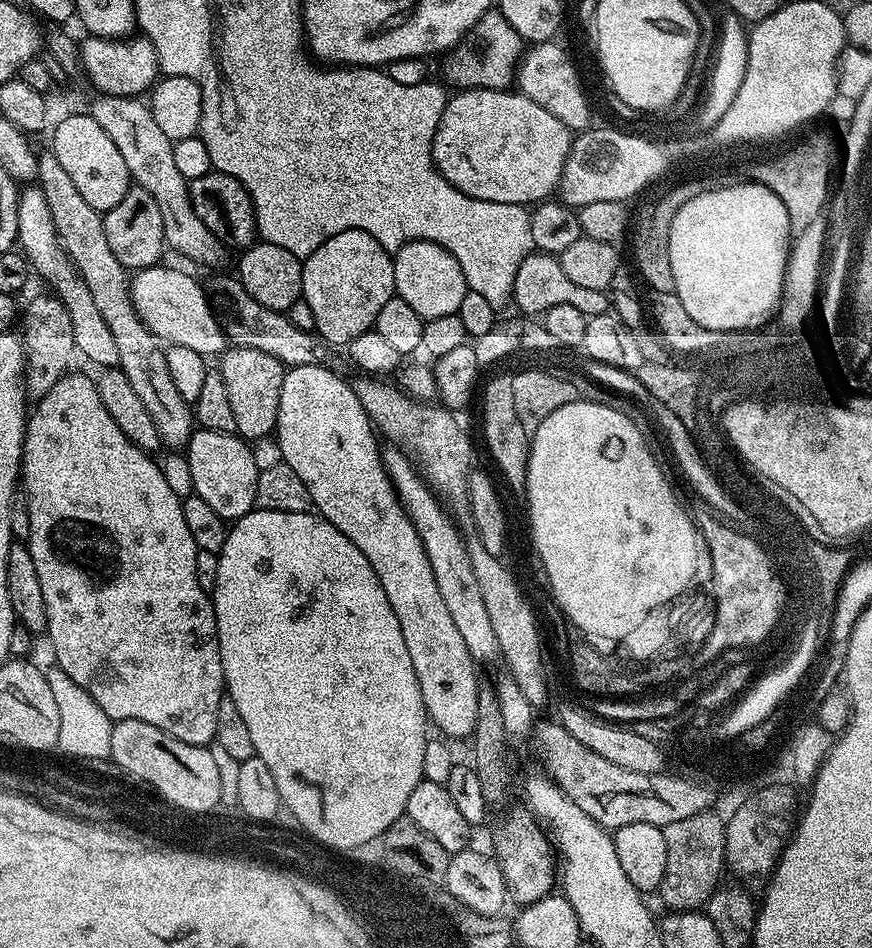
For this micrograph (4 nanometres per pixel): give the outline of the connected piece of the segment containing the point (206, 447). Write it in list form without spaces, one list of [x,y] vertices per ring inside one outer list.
[[[197,427],[193,431],[192,437],[188,439],[186,453],[188,452],[188,476],[192,479],[191,491],[198,498],[203,498],[223,520],[235,522],[256,508],[260,469],[254,464],[252,447],[253,445],[249,441],[242,440],[233,433],[206,430],[201,427]]]

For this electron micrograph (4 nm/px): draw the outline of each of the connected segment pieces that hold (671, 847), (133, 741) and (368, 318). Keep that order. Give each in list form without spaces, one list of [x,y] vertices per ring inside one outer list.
[[[709,810],[694,814],[694,818],[682,818],[682,822],[665,824],[664,837],[666,838],[666,874],[662,878],[658,889],[658,897],[672,912],[691,912],[700,910],[707,905],[712,893],[720,887],[722,877],[726,872],[726,820],[722,815],[715,816],[715,811]]]
[[[138,718],[115,721],[110,734],[110,760],[121,773],[145,780],[148,788],[170,805],[211,813],[214,806],[220,804],[222,782],[218,782],[218,766],[211,751],[198,744],[182,742],[158,730],[158,726],[150,726],[150,722],[138,722]]]
[[[355,228],[334,234],[318,250],[303,257],[302,290],[314,313],[316,335],[329,345],[347,346],[375,325],[382,306],[396,295],[393,257],[368,232]]]

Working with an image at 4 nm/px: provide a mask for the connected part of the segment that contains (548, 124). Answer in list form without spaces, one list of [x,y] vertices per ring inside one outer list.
[[[466,88],[449,95],[448,104],[444,108],[442,118],[436,127],[434,142],[432,143],[432,161],[436,163],[436,171],[446,182],[450,182],[462,194],[470,198],[478,198],[486,202],[506,202],[507,204],[523,204],[525,206],[535,206],[551,197],[557,191],[562,178],[562,170],[566,166],[566,158],[572,149],[574,139],[573,129],[568,128],[550,110],[542,110],[538,102],[526,98],[523,92],[519,90],[505,90],[503,88]]]

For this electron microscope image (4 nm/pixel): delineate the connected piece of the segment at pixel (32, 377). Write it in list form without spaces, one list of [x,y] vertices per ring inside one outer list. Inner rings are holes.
[[[40,294],[31,300],[25,314],[23,311],[20,328],[25,349],[26,388],[31,397],[39,398],[67,373],[72,356],[76,354],[70,314],[56,296]]]

